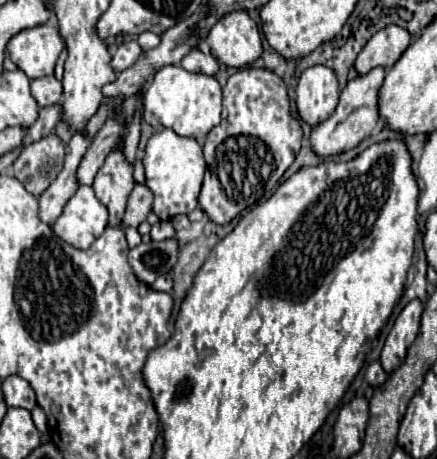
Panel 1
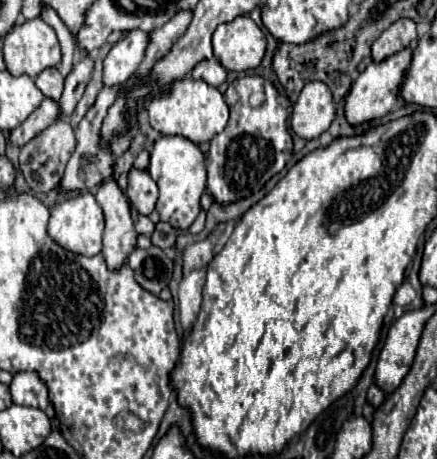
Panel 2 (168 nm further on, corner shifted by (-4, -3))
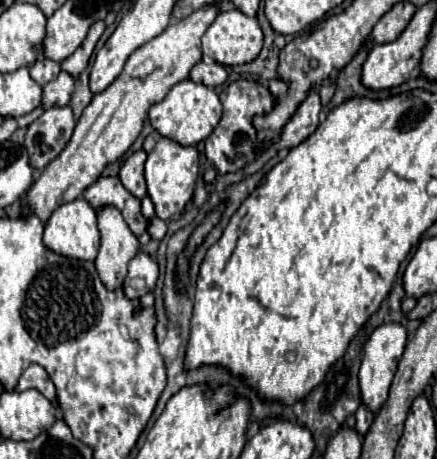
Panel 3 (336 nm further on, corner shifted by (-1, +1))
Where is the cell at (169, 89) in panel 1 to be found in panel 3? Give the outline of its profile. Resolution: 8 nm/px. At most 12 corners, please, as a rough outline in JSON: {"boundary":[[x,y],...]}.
{"boundary":[[190,78],[150,108],[152,128],[182,146],[220,122],[214,88]]}

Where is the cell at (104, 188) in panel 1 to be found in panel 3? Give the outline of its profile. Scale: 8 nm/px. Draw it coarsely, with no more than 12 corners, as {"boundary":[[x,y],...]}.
{"boundary":[[98,210],[102,244],[94,266],[116,290],[140,250],[122,214]]}

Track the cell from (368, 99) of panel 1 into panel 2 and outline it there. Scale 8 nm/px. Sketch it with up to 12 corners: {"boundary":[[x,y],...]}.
{"boundary":[[411,48],[371,62],[345,98],[357,128],[391,112]]}

